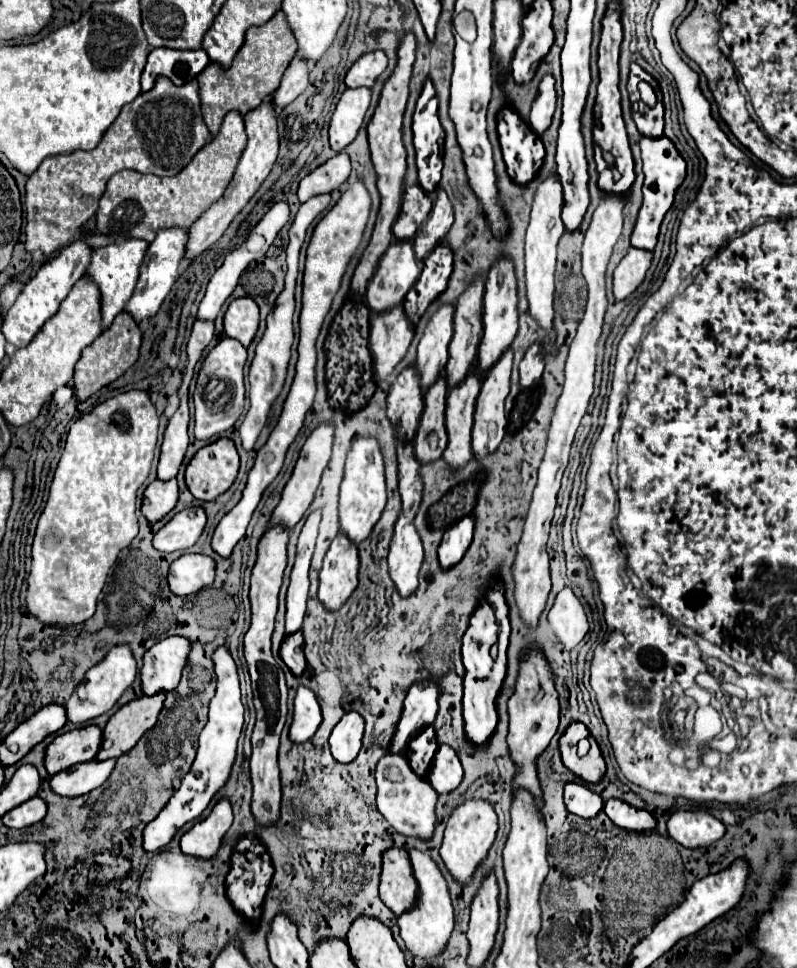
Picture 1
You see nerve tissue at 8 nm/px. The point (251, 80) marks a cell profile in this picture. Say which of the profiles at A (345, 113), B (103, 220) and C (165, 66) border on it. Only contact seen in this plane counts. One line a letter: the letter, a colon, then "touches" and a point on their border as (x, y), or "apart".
A: apart
B: touches (224, 117)
C: touches (203, 70)

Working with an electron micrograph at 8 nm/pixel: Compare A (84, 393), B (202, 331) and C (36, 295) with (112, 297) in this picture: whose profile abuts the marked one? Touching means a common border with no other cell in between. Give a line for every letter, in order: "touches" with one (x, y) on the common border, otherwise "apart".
A: touches (112, 321)
B: apart
C: touches (88, 263)

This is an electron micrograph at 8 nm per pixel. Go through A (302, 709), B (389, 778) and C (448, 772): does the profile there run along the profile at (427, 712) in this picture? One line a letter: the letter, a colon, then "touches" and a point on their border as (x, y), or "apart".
A: apart
B: touches (395, 753)
C: apart

